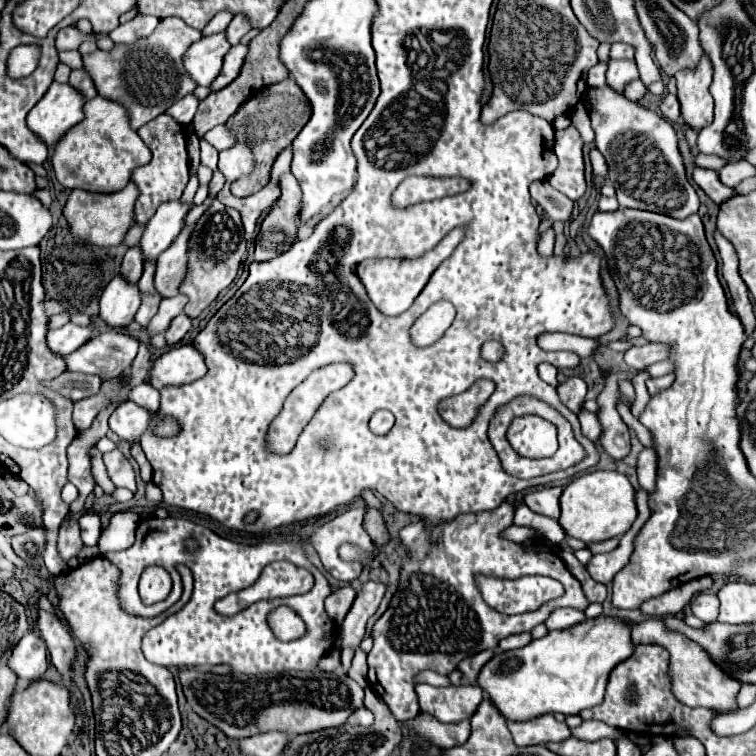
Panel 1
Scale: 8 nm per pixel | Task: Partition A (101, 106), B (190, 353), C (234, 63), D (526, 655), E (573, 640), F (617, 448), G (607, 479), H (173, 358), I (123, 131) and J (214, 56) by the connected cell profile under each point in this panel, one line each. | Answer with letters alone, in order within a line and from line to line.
A I
B H
C
D E
F
G
J

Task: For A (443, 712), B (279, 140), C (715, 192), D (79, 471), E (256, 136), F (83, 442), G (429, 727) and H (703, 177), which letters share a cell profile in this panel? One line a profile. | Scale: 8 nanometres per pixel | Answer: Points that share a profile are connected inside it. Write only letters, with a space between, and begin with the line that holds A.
A
B E
C H
D F
G

